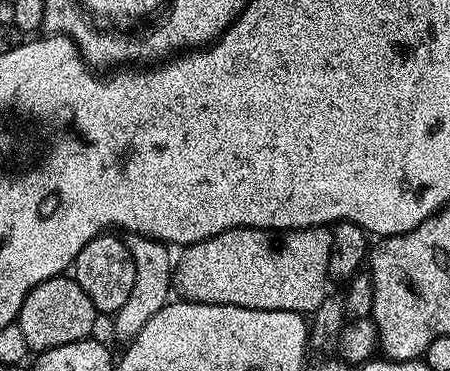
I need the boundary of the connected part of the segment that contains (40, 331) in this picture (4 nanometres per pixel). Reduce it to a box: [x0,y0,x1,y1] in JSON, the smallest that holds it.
[16,274,99,354]

